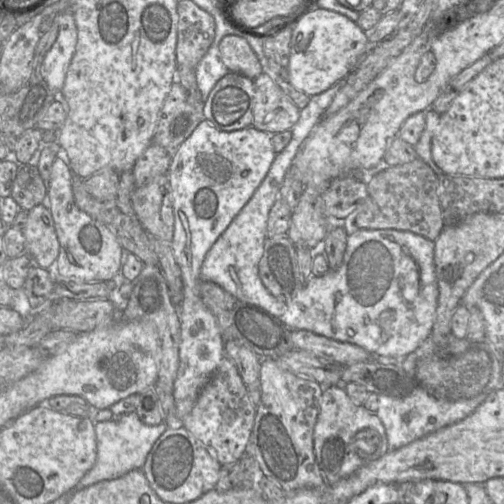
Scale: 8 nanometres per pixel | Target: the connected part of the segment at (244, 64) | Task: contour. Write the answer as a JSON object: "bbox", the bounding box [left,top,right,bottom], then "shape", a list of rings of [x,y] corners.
{"bbox":[219,35,262,80],"shape":[[[227,35],[219,44],[221,60],[230,72],[242,74],[255,80],[262,66],[248,41],[241,36]]]}

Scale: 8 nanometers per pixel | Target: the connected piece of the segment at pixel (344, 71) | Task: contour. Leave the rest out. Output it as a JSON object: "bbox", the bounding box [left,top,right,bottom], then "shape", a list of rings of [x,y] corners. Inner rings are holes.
{"bbox":[288,6,370,96],"shape":[[[317,6],[292,22],[291,27],[288,81],[308,96],[318,95],[347,77],[370,47],[365,32],[356,22]]]}

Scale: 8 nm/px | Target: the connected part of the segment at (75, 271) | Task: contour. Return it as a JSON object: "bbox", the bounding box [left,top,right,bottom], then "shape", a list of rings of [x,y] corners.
{"bbox":[47,158,123,282],"shape":[[[61,158],[54,159],[47,192],[48,209],[59,241],[59,254],[56,259],[57,277],[74,282],[112,280],[121,267],[123,247],[106,226],[76,206],[72,191],[72,171]]]}

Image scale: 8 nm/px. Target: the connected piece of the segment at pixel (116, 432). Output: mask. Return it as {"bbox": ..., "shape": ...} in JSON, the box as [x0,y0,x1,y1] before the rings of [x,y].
{"bbox":[70,412,168,495],"shape":[[[131,412],[109,421],[95,423],[97,458],[93,467],[70,490],[72,495],[81,489],[103,480],[115,479],[135,469],[142,469],[155,441],[168,429],[165,423],[144,424],[136,412]]]}

